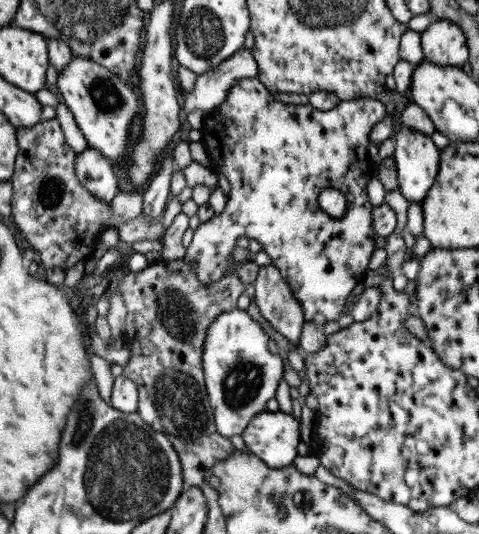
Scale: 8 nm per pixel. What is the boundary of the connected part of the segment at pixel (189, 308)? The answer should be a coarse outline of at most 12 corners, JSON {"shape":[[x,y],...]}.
{"shape":[[183,259],[119,279],[122,375],[182,483],[234,447],[217,434],[204,330],[236,308],[251,259],[201,284]]}

